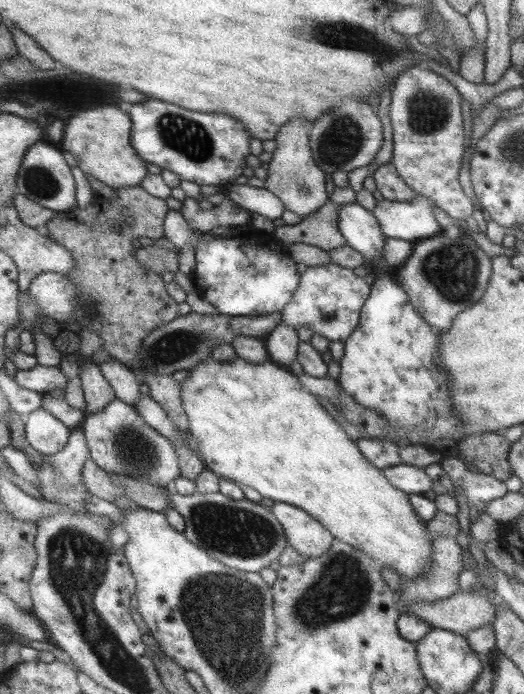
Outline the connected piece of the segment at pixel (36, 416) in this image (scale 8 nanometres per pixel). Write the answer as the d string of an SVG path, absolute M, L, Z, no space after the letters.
M40 407L24 416L23 433L28 446L43 455L52 455L65 446L70 431L52 414Z

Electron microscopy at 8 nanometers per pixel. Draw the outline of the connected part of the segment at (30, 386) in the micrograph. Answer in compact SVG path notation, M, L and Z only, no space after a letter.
M37 364L31 370L16 370L12 378L17 385L39 394L45 391L66 388L67 378L61 372L59 366L40 366Z

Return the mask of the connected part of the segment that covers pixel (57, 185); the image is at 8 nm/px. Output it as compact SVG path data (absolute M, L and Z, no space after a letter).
M41 141L35 142L27 148L17 172L14 194L23 195L39 204L39 206L55 212L68 211L75 205L74 178L71 175L69 166L63 159L62 150L57 148L57 144L49 146L49 144Z

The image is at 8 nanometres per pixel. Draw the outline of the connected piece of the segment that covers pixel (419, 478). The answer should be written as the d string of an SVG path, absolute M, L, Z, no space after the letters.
M399 463L382 468L381 472L391 486L402 490L405 495L424 494L432 488L432 480L422 467Z

